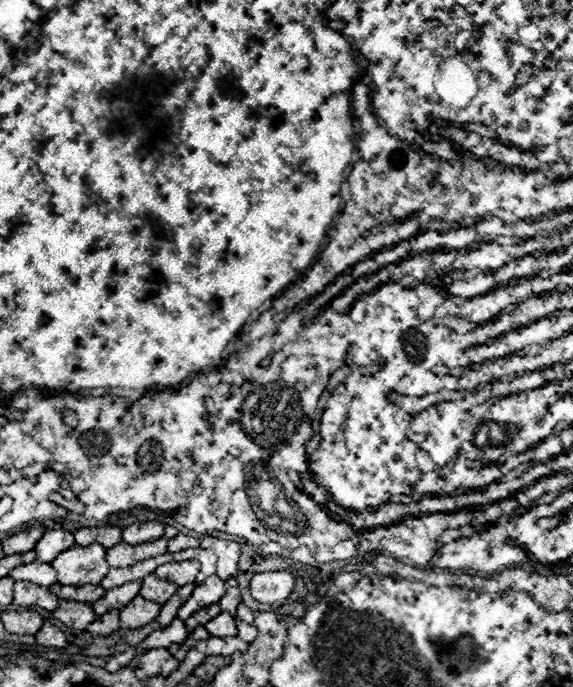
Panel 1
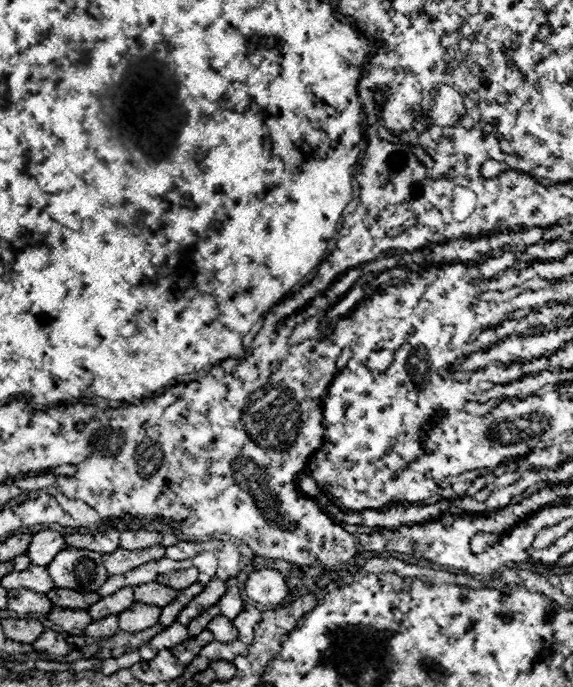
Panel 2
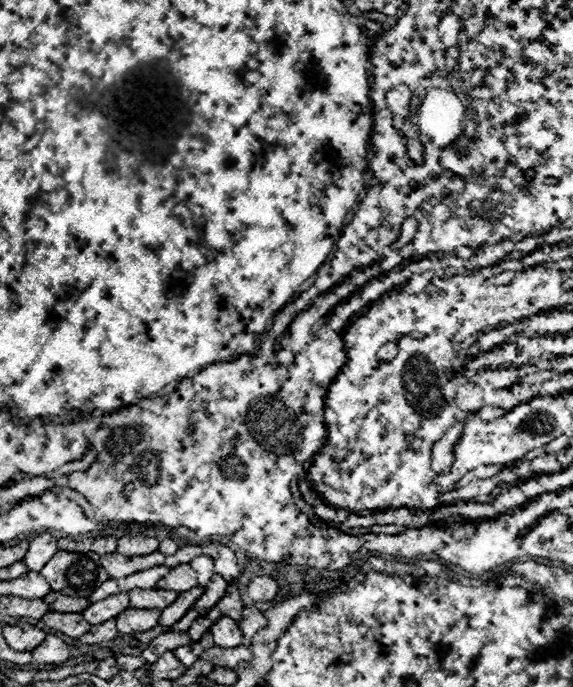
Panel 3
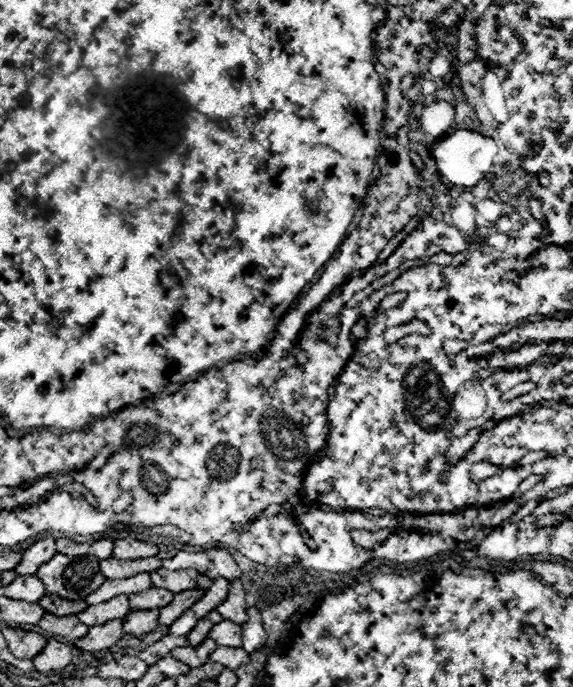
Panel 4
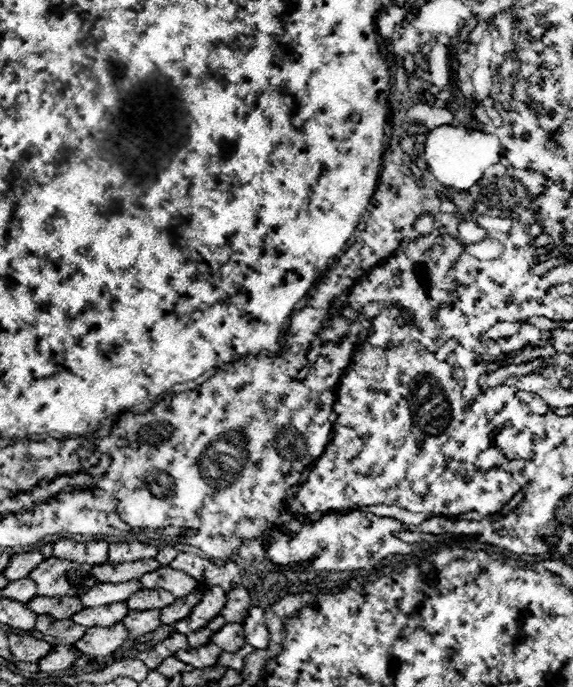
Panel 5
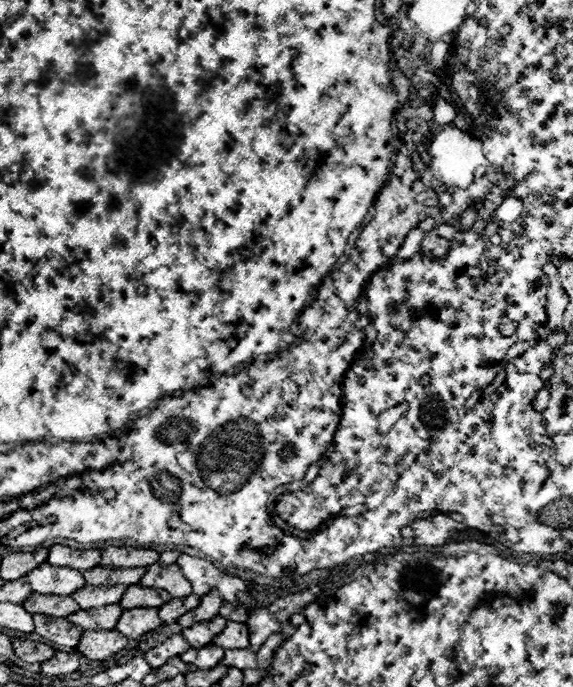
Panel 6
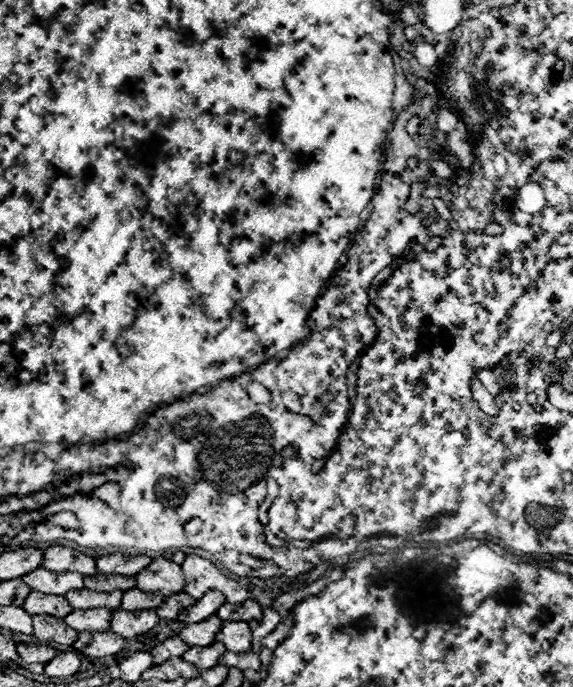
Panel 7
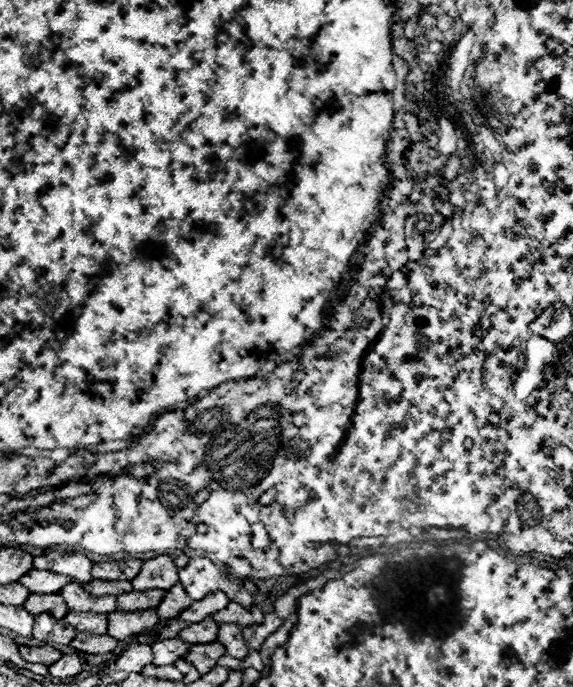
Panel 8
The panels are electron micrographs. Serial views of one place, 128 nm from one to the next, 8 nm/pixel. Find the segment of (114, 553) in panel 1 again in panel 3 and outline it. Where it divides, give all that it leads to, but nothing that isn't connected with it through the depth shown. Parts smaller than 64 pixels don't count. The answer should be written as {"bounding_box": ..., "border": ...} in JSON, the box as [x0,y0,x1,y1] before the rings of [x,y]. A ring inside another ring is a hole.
{"bounding_box":[100,552,164,578],"border":[[[156,552],[156,554],[148,554],[148,556],[140,556],[140,558],[124,558],[122,554],[108,554],[108,558],[100,558],[100,564],[104,566],[104,570],[108,572],[110,578],[126,578],[134,572],[162,566],[164,554]]]}

